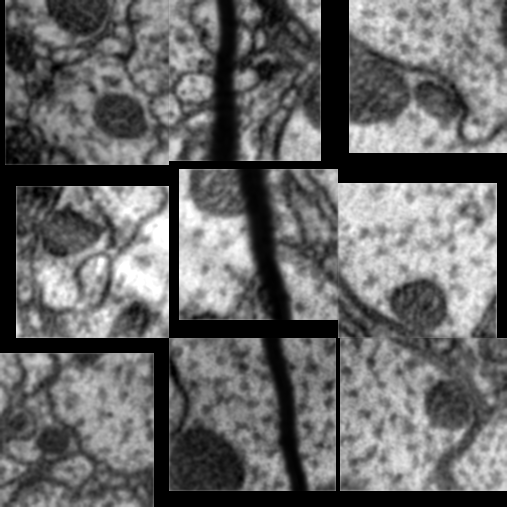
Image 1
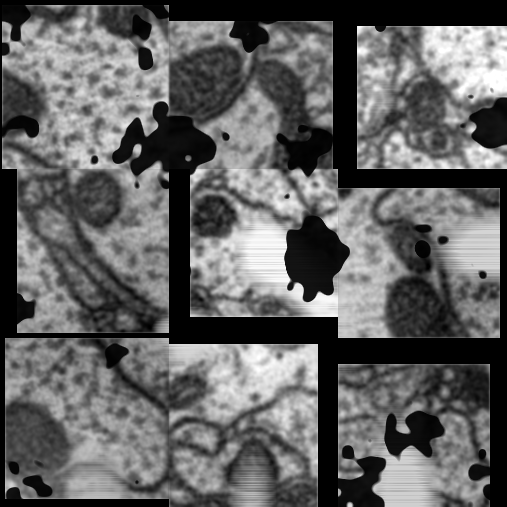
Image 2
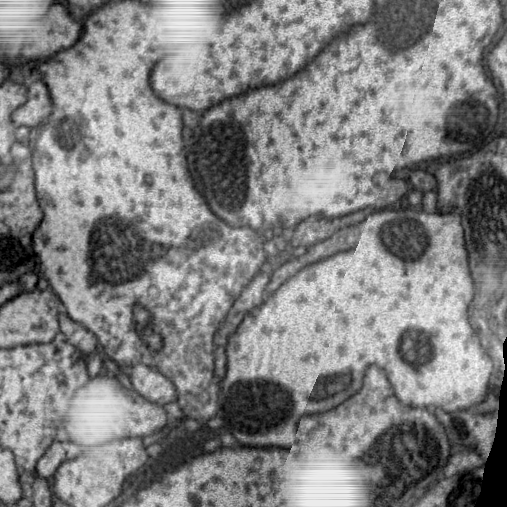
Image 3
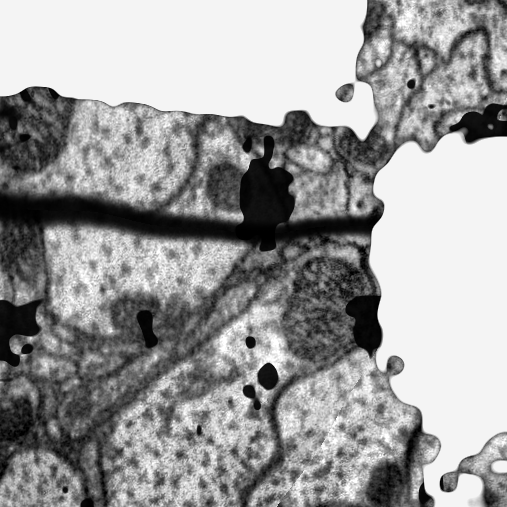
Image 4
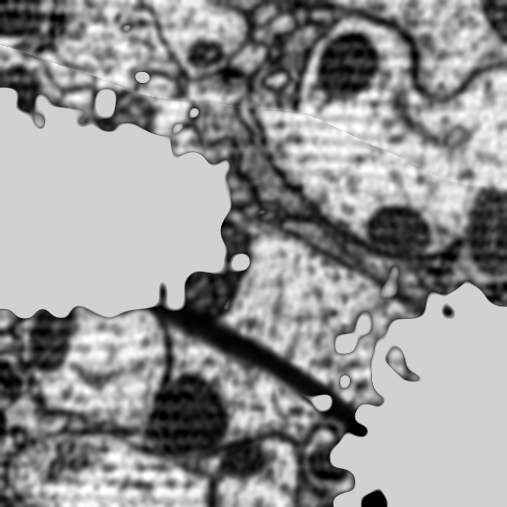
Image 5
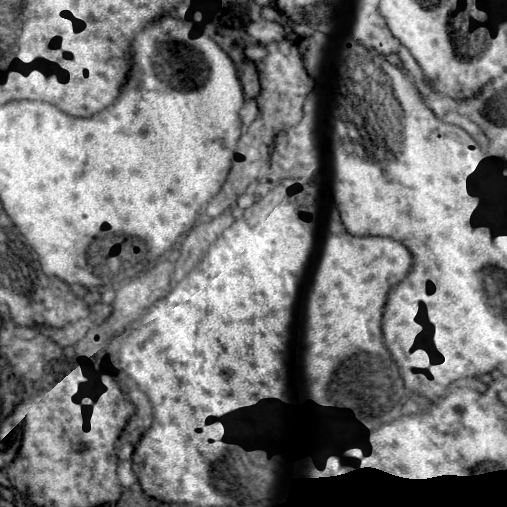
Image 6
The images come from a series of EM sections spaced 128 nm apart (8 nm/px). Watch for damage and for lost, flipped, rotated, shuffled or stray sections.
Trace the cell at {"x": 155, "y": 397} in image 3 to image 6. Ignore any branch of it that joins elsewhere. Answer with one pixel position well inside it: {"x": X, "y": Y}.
{"x": 266, "y": 32}

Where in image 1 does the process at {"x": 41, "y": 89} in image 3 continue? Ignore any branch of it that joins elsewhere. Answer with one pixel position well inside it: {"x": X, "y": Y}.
{"x": 92, "y": 275}

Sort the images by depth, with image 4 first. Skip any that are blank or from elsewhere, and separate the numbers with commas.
4, 6, 5, 1, 2, 3

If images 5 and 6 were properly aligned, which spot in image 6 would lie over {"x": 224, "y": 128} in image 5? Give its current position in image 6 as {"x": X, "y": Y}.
{"x": 270, "y": 109}

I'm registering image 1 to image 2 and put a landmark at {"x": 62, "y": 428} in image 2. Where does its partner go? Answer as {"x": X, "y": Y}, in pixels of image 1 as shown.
{"x": 226, "y": 434}

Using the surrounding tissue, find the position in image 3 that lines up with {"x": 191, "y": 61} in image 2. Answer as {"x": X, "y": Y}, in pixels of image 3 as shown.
{"x": 241, "y": 163}

